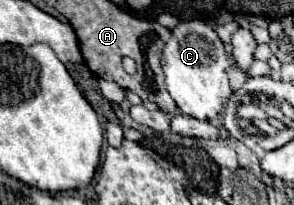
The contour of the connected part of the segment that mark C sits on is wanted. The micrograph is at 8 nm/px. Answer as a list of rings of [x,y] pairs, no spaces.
[[[202,20],[180,22],[172,30],[172,38],[162,52],[162,68],[166,76],[166,88],[178,108],[196,120],[214,120],[222,112],[230,98],[228,70],[230,60],[224,52],[224,44],[218,34]]]

